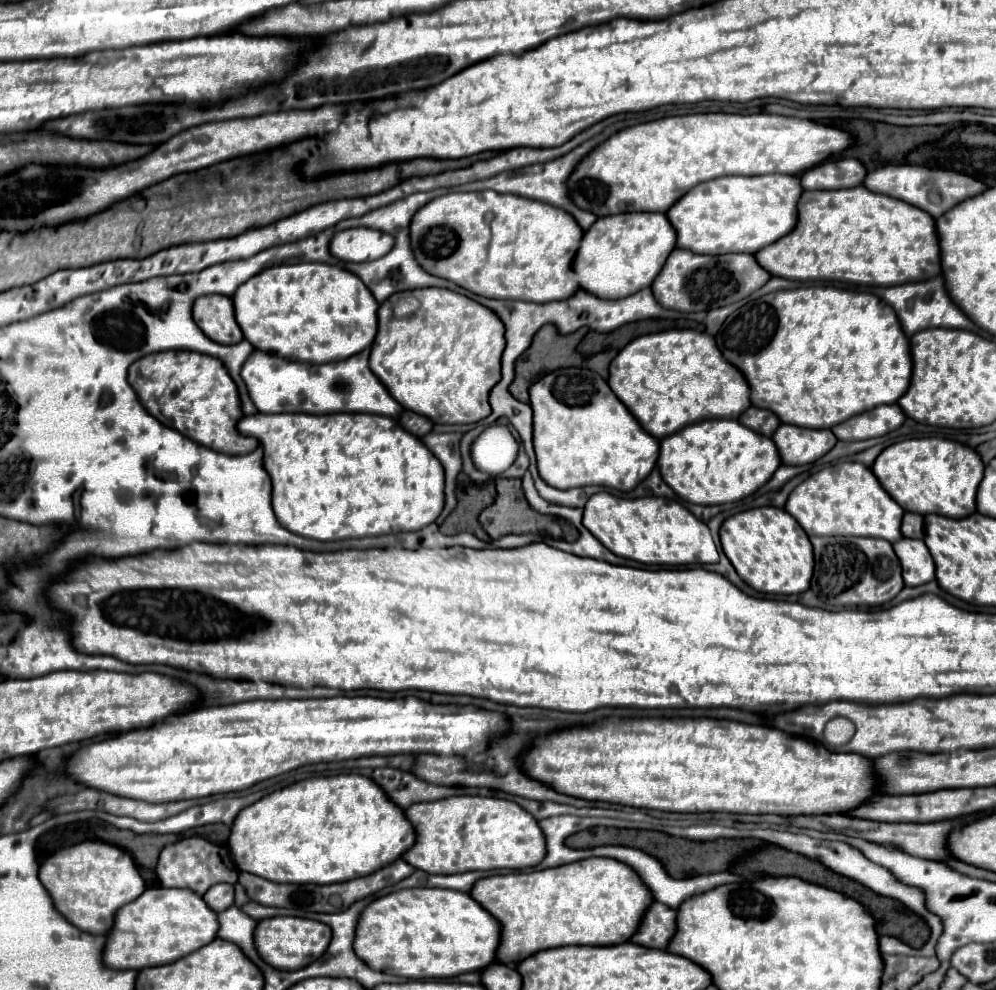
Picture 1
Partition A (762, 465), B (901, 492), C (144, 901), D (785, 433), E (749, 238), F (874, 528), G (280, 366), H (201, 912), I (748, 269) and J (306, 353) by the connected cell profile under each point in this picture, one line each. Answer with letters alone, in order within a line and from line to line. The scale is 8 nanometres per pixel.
A
B
C H
D
E
F
G
I
J

